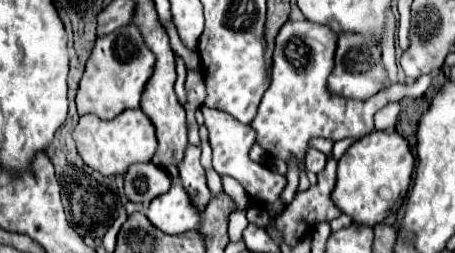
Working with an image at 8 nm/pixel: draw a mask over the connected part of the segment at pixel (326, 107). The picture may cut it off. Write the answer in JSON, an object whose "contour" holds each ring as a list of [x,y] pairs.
{"contour":[[[307,19],[303,21],[287,21],[281,31],[275,37],[275,51],[273,51],[273,75],[271,75],[271,83],[261,99],[259,111],[255,115],[255,119],[251,121],[251,127],[257,131],[257,145],[261,145],[269,157],[272,159],[272,168],[280,174],[283,171],[283,163],[289,163],[291,159],[297,161],[297,165],[303,165],[307,149],[309,149],[309,141],[315,137],[323,137],[323,139],[331,139],[335,145],[341,139],[349,139],[345,137],[363,137],[367,133],[373,131],[373,115],[385,107],[391,101],[401,101],[404,97],[417,98],[430,87],[437,71],[421,76],[410,85],[391,85],[383,91],[379,91],[377,95],[365,99],[365,101],[357,101],[357,99],[343,99],[341,95],[333,95],[327,89],[327,77],[333,71],[333,57],[335,57],[335,47],[337,47],[337,33],[331,31],[329,27],[323,27],[319,23],[311,23]]]}

